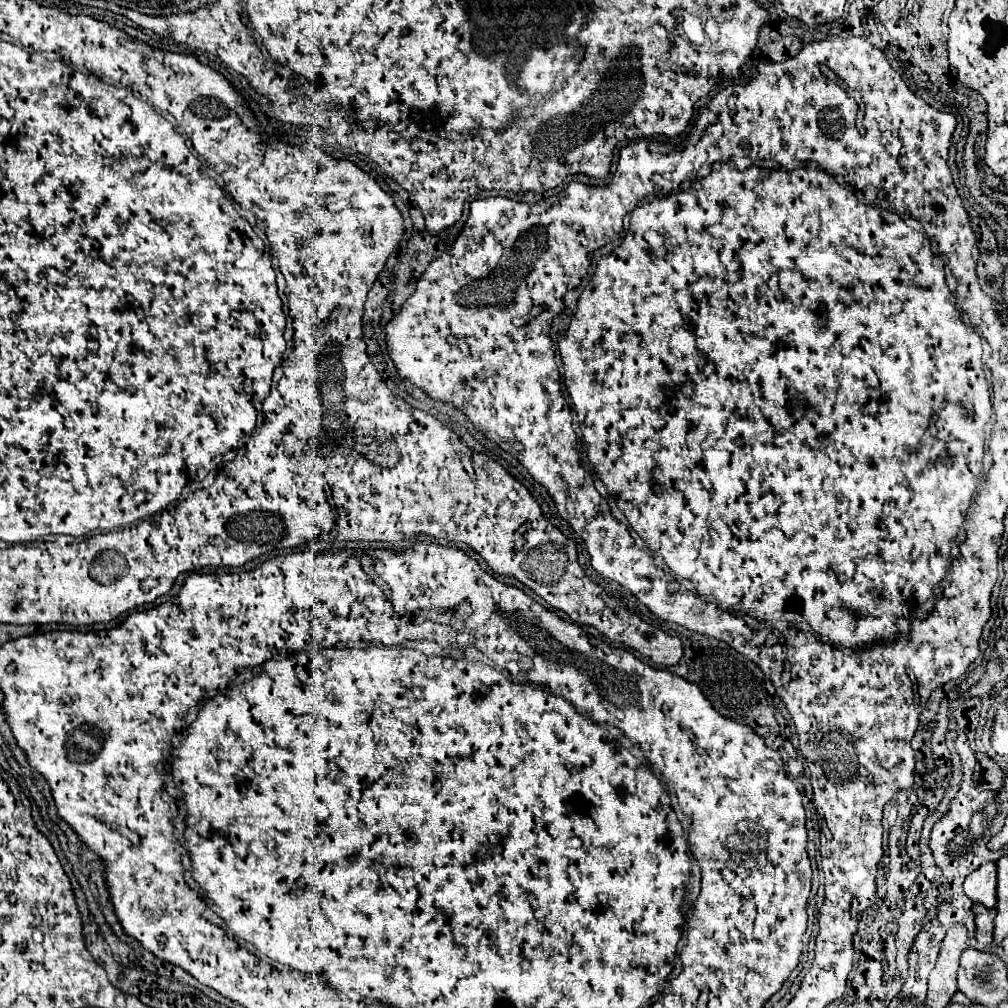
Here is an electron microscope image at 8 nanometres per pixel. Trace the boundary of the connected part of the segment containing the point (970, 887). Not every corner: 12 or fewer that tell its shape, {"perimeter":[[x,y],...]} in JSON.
{"perimeter":[[995,864],[979,866],[963,884],[985,908],[995,906]]}

